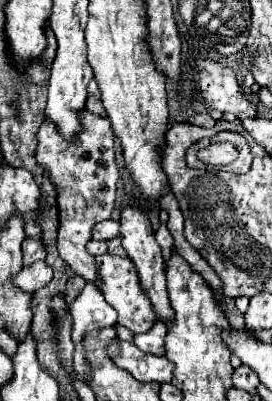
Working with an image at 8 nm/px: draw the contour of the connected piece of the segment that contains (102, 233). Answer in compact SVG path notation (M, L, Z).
M105 220L105 222L97 222L91 230L93 240L111 240L119 236L119 222L115 220Z

